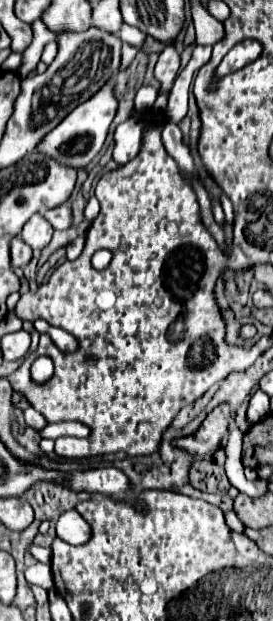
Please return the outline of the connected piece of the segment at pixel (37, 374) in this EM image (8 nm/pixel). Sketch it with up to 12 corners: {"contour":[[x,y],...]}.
{"contour":[[46,356],[37,358],[30,369],[36,383],[52,377],[54,365]]}

